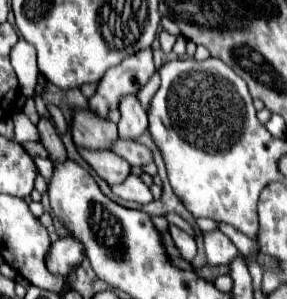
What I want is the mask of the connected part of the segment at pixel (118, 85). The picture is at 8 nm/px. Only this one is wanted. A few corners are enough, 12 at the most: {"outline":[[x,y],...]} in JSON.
{"outline":[[152,48],[108,68],[90,110],[108,116],[154,70]]}

